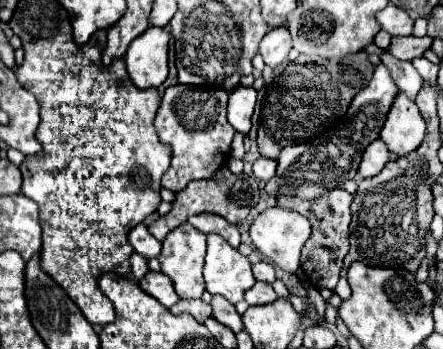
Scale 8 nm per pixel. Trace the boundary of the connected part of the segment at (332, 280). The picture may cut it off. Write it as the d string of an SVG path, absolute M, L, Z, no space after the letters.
M333 188L317 200L303 200L297 196L279 196L277 198L277 204L281 208L291 208L299 214L305 214L311 222L311 236L309 236L309 242L305 244L305 250L301 252L301 270L307 276L309 284L315 288L333 290L339 280L339 274L343 268L343 258L349 252L351 202L353 202L353 196L343 188Z

